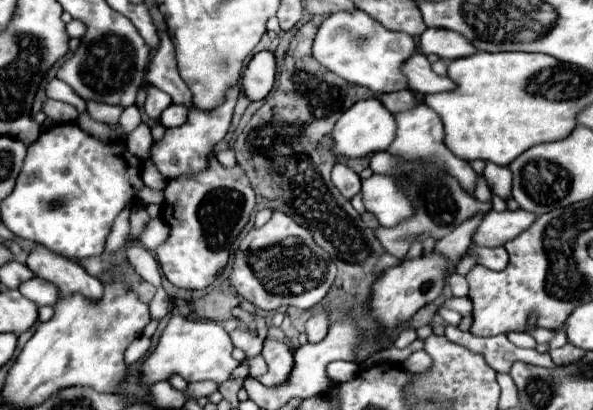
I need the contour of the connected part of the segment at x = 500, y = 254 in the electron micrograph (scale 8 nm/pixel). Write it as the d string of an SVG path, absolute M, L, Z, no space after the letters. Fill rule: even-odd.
M471 244L469 250L465 254L473 254L477 256L475 264L479 266L485 266L489 270L503 270L509 262L507 258L507 250L503 246L495 246L495 248L487 248L487 246L477 246L477 244Z

